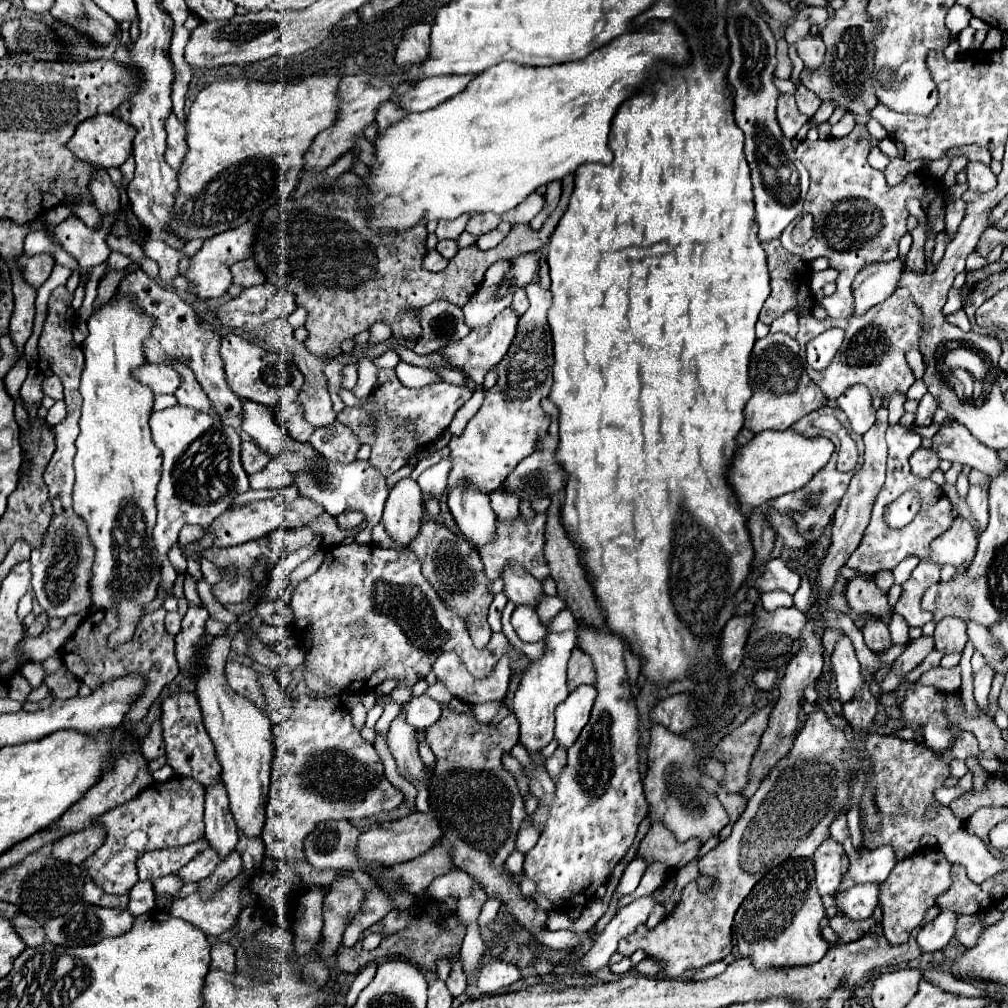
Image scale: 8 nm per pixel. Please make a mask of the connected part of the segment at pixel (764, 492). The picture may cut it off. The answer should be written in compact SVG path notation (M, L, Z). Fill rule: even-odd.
M792 429L764 431L754 435L754 439L750 439L746 445L736 449L726 479L734 489L738 503L742 507L754 509L774 497L796 491L802 485L806 485L812 479L812 475L828 463L832 451L834 451L834 443L826 437L806 439Z

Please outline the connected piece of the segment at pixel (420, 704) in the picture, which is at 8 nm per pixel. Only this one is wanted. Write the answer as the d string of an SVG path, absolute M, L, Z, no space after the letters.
M420 695L420 697L412 697L406 703L406 717L408 721L416 727L416 729L428 729L430 725L434 725L440 719L440 703L430 699L428 695Z

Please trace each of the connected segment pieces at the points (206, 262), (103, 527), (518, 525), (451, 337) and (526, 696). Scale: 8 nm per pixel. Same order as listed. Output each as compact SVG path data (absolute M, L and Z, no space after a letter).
M248 221L232 231L224 231L212 239L206 239L204 245L192 255L192 265L188 267L188 273L186 273L186 279L190 283L188 293L192 293L200 301L222 297L226 293L226 289L232 285L230 265L234 261L242 261L242 259L252 257L254 235L256 235L256 221Z
M116 293L106 305L90 316L90 335L82 343L86 365L82 371L80 393L84 401L80 417L80 435L76 439L78 451L74 457L76 483L72 491L72 509L86 523L88 537L92 539L92 545L96 549L90 579L92 607L114 611L118 619L118 629L108 637L108 649L118 649L120 645L132 641L136 621L140 621L140 617L144 615L144 605L156 597L158 587L162 583L162 563L156 557L152 541L152 529L156 525L156 485L162 473L162 453L154 445L148 427L154 395L152 389L132 379L132 369L146 363L142 345L150 337L150 327L150 317L144 317L140 309L132 301L128 301L128 297Z
M536 513L536 517L530 523L524 523L522 517L518 517L516 523L496 523L498 531L496 531L496 539L486 545L484 549L480 549L480 557L484 561L484 571L490 579L500 579L504 567L508 567L510 563L518 563L522 565L534 579L538 581L546 581L550 577L550 569L548 563L544 559L544 529L546 529L546 515L544 513Z
M434 301L416 313L422 323L422 337L414 345L418 355L434 353L440 347L460 341L470 333L470 329L464 325L462 309L448 301Z
M548 633L546 639L552 639L552 645L546 647L546 653L540 661L532 661L518 685L514 695L514 715L520 723L520 745L526 751L538 753L554 739L554 711L568 697L566 689L566 665L572 649L576 647L576 633Z

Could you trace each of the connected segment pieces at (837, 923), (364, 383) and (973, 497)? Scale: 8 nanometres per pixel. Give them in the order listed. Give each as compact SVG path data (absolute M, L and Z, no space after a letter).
M834 915L830 919L830 927L834 929L834 933L838 935L838 939L842 943L850 943L850 941L860 939L874 925L876 925L876 921L872 917L870 919L864 919L864 921L852 921L846 915Z
M372 359L358 361L358 383L352 391L356 399L362 399L362 401L368 399L368 395L372 393L374 385L376 385L376 373L378 373L378 367L374 365Z
M972 485L966 501L972 511L972 517L978 521L978 533L982 533L988 525L988 491Z

